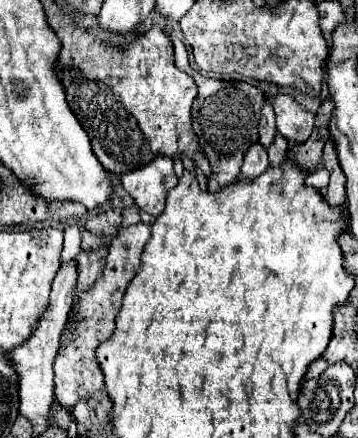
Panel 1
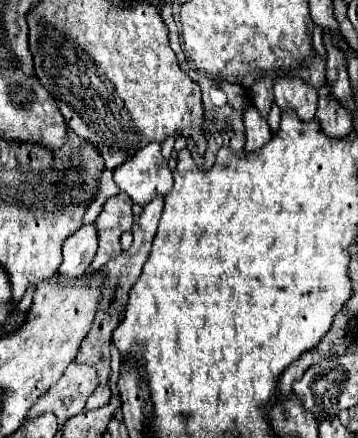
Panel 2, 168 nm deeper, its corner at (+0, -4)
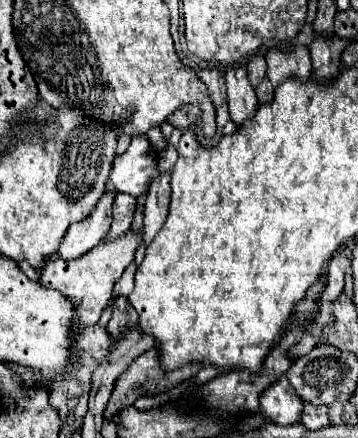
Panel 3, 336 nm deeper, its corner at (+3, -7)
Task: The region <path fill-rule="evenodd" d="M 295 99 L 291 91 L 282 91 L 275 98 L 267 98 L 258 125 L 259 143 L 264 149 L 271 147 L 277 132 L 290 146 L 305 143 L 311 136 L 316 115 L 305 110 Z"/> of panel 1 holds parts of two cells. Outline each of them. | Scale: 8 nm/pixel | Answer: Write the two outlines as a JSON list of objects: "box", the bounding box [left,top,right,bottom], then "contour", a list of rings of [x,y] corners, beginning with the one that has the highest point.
[{"box":[271,91,316,146],"contour":[[[282,91],[271,99],[276,115],[277,131],[285,137],[290,146],[305,143],[309,139],[316,117],[295,99],[291,91]]]},{"box":[258,98,278,150],"contour":[[[267,98],[264,108],[262,108],[258,130],[260,145],[266,150],[269,149],[278,132],[276,127],[276,115],[270,98]]]}]

